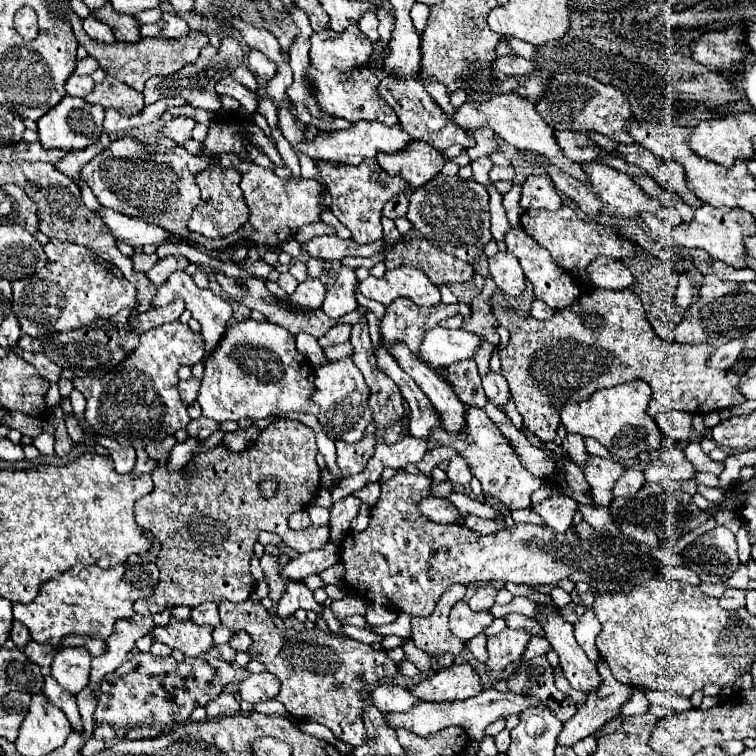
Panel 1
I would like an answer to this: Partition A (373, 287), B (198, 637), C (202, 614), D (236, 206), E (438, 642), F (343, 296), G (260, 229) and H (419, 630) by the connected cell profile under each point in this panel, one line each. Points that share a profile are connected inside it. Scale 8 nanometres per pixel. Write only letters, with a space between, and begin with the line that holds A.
A
B
C
D
E H
F
G

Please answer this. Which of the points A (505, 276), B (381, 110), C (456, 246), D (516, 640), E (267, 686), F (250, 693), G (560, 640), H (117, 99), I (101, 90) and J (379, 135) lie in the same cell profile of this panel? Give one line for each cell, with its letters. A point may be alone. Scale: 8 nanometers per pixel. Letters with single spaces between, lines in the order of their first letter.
A
B
C
D
E F
G
H I
J

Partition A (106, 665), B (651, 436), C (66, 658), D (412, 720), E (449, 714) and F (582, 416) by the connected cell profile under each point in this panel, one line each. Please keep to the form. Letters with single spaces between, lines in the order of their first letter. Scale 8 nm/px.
A
B F
C
D E

